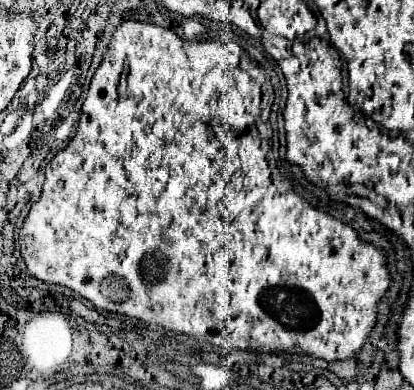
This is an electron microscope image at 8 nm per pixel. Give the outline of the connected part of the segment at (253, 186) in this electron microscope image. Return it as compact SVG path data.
M125 20L111 34L107 52L101 64L97 66L97 72L93 74L85 102L81 106L75 136L45 166L45 182L41 196L31 206L19 230L19 252L25 260L29 276L43 282L67 286L83 298L87 298L97 308L159 324L167 330L201 338L215 346L239 348L257 354L275 350L289 354L297 352L327 362L355 358L359 350L369 342L369 334L379 314L377 304L383 300L391 282L391 274L387 270L387 254L381 248L361 240L357 230L353 230L349 224L343 224L341 220L331 218L329 214L311 206L293 190L291 180L287 180L279 170L273 170L269 166L265 150L267 144L263 144L265 134L259 132L259 126L269 122L273 98L275 94L271 80L259 64L251 62L251 58L245 56L243 48L237 42L189 42L179 38L169 28Z

